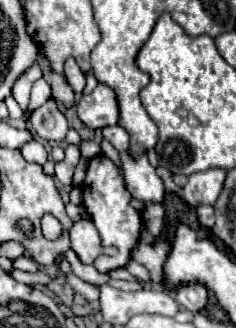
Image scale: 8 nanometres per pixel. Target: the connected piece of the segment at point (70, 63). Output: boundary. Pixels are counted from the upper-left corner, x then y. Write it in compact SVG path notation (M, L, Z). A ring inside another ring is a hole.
M68 58L64 62L64 76L66 76L66 82L72 86L74 92L82 92L86 86L85 75L82 74L82 70L78 68L76 60L74 58Z

